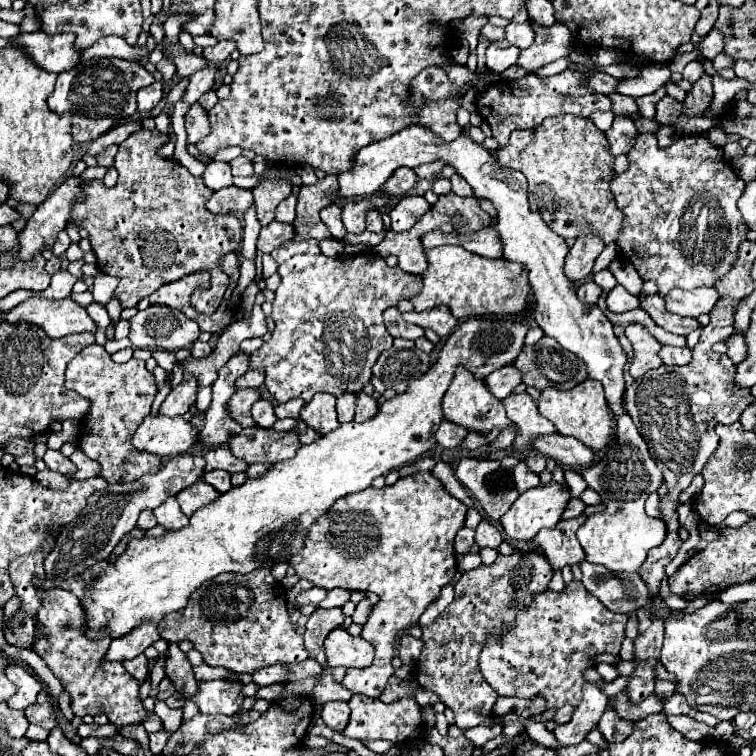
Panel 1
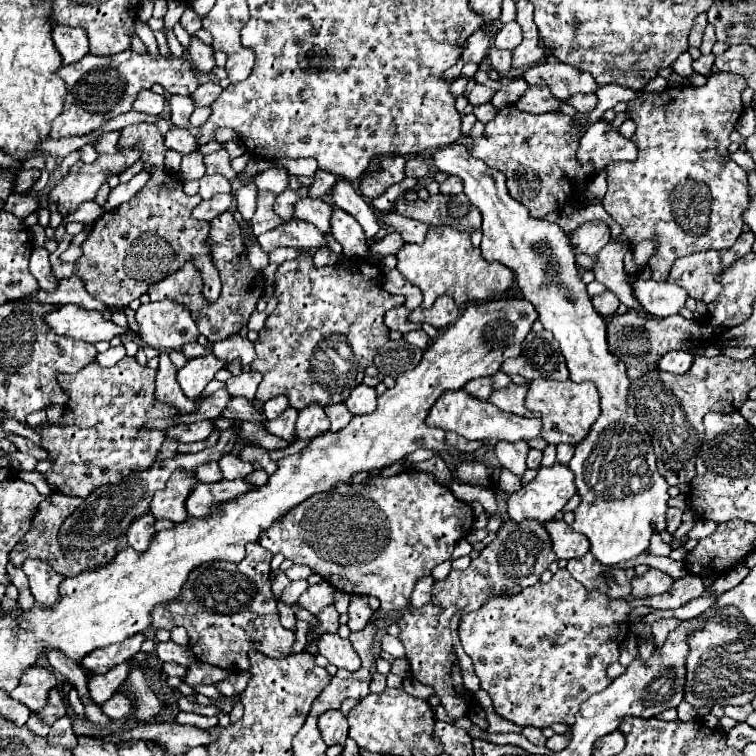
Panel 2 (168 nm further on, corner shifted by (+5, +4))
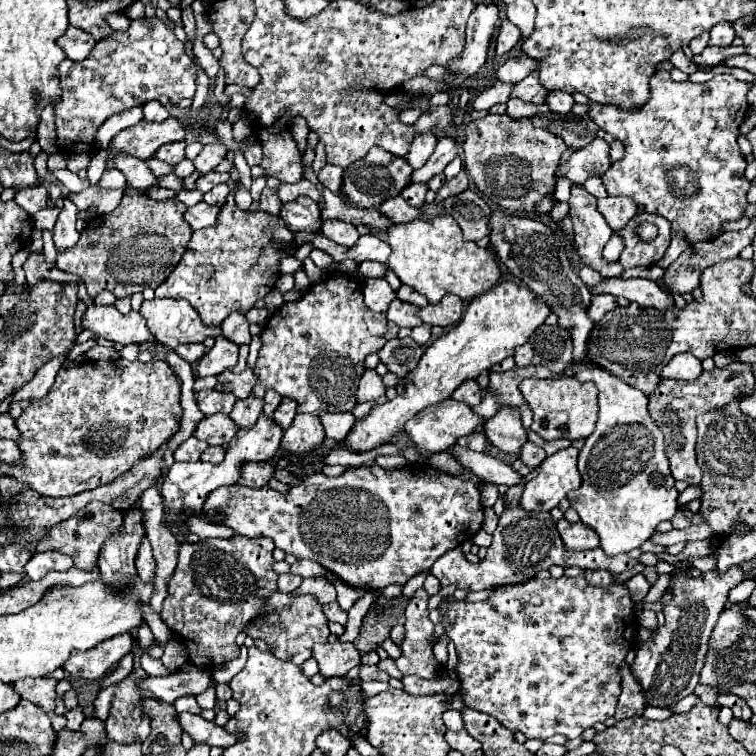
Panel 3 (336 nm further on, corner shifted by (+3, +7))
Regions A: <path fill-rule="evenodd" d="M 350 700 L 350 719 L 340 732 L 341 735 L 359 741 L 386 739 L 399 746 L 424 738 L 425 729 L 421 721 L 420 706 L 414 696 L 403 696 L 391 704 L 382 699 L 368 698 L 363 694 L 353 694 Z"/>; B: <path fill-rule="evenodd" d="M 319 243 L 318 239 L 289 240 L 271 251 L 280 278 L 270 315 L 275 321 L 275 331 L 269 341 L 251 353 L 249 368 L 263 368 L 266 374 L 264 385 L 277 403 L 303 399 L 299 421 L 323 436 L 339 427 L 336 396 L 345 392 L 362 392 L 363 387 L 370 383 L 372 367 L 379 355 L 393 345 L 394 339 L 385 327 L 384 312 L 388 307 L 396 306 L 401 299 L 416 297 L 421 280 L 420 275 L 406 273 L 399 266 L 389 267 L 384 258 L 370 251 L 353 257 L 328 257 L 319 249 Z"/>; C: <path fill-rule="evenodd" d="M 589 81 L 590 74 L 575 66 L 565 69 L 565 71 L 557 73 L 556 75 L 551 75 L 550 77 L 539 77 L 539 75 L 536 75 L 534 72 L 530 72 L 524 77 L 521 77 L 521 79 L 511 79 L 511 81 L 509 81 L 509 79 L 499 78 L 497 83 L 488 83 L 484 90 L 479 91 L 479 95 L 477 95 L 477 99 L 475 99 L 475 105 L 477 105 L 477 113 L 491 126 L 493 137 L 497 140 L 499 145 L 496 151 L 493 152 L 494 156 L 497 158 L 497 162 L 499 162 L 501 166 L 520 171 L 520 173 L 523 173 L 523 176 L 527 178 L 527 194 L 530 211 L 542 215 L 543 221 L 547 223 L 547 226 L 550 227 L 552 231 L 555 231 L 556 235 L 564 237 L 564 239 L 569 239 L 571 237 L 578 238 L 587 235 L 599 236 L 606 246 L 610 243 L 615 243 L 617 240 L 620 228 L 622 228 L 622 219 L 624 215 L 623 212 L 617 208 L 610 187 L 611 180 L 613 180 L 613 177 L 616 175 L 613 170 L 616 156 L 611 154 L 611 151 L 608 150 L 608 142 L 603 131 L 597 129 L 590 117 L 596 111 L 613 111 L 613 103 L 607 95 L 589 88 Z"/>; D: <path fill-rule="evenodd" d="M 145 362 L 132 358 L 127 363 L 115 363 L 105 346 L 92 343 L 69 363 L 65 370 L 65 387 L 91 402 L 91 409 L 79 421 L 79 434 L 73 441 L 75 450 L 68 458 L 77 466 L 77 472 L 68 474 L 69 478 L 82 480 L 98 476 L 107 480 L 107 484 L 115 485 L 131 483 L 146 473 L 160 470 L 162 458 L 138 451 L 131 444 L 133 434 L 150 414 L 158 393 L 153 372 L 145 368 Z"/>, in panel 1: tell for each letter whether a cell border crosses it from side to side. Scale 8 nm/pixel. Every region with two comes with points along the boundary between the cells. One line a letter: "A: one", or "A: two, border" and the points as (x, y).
A: one
B: two, border (335, 396), (319, 391), (304, 404)
C: two, border (589, 118), (573, 114), (547, 117), (536, 126), (514, 130), (507, 142), (499, 147)
D: two, border (76, 438), (78, 446), (100, 466), (98, 475)

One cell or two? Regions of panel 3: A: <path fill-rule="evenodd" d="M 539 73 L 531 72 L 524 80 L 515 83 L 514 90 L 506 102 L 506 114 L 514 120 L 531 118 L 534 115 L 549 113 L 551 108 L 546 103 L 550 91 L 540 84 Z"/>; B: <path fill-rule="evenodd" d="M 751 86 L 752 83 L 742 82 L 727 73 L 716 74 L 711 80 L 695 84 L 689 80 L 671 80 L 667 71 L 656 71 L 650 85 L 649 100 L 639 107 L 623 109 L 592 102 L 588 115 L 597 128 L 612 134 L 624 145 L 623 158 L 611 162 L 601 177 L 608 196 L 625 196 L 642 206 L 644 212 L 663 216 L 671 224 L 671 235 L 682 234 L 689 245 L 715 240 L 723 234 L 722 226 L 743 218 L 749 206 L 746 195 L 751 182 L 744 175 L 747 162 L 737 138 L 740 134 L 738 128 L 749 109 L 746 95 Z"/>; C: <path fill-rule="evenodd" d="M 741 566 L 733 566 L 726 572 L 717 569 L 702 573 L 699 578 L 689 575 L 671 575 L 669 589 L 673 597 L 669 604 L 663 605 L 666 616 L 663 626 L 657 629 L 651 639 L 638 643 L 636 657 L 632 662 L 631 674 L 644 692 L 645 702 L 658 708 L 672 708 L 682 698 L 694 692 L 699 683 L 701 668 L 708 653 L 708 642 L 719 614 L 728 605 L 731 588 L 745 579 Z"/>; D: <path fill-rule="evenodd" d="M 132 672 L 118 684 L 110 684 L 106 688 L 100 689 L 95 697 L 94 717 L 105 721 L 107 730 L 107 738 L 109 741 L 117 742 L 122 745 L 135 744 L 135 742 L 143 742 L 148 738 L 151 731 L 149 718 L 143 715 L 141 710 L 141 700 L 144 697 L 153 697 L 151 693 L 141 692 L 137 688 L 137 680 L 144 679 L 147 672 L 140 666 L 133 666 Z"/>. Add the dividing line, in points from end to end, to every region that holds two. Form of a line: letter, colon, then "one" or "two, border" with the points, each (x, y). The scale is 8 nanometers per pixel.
A: two, border (510, 98), (519, 97), (536, 104), (545, 102)
B: one
C: one
D: two, border (118, 684), (111, 702), (105, 720)

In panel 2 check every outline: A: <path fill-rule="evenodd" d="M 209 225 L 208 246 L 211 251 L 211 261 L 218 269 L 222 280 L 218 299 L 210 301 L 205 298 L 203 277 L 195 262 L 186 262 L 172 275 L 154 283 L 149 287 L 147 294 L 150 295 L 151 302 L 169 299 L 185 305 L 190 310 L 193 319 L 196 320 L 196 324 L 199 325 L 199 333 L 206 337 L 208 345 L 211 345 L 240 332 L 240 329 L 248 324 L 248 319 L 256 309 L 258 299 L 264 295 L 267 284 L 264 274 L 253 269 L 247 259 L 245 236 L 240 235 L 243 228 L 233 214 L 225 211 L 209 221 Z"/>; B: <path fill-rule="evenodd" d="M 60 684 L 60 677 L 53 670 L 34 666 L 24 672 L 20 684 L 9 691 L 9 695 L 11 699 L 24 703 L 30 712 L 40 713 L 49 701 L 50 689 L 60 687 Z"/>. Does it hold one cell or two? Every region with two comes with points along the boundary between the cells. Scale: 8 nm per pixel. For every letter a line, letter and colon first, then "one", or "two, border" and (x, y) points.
A: one
B: one

